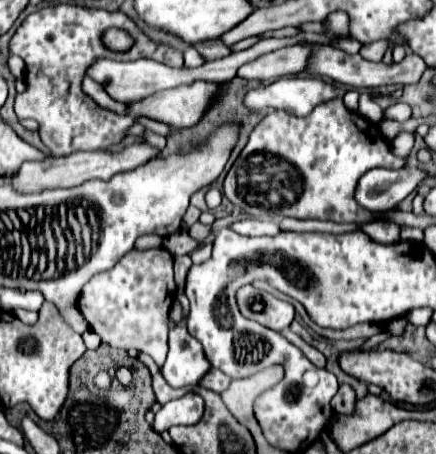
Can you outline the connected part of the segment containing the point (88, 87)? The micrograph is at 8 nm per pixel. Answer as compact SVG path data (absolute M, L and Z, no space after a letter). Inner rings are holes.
M85 77L81 89L83 89L85 95L89 95L89 97L91 97L95 103L99 103L101 107L107 107L107 109L117 111L117 113L123 113L123 111L125 111L125 105L113 101L113 99L107 95L107 91L105 91L97 81L91 81L89 77Z

